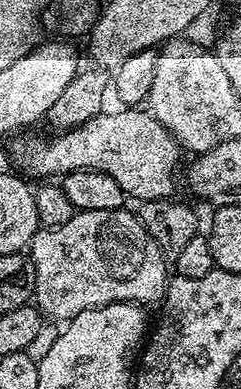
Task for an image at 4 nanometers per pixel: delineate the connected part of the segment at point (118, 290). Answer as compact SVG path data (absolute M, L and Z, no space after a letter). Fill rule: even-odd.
M128 208L111 210L110 212L78 210L74 217L66 220L66 224L40 228L31 240L30 257L32 266L36 269L35 305L52 320L71 319L74 313L72 294L80 294L84 304L159 303L163 299L166 283L170 278L170 266L166 261L165 254L161 252L156 241L150 236L147 225L141 219L139 222L128 211Z

